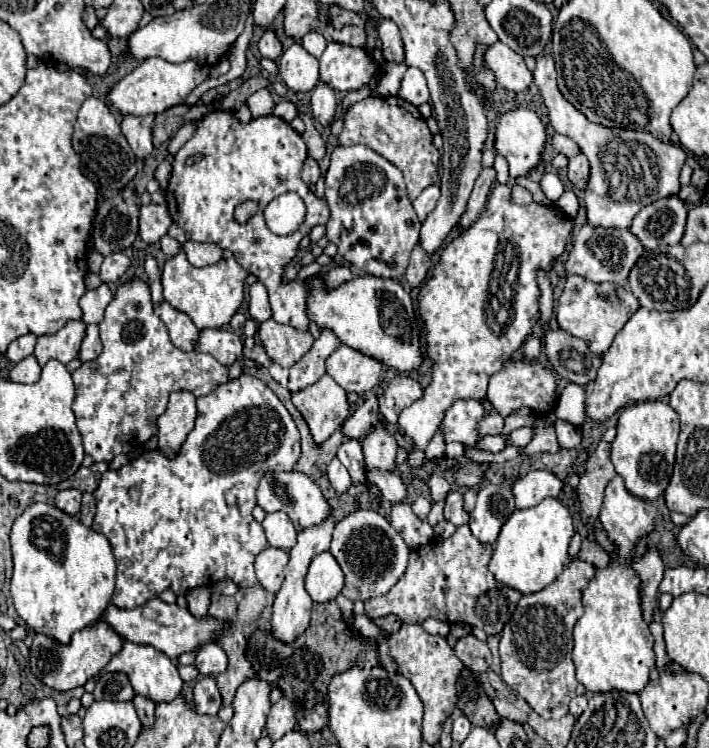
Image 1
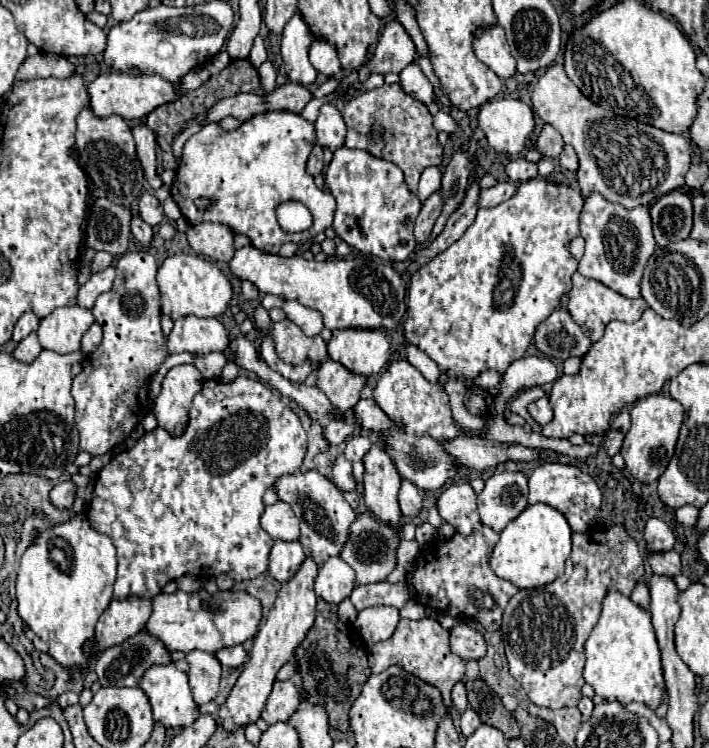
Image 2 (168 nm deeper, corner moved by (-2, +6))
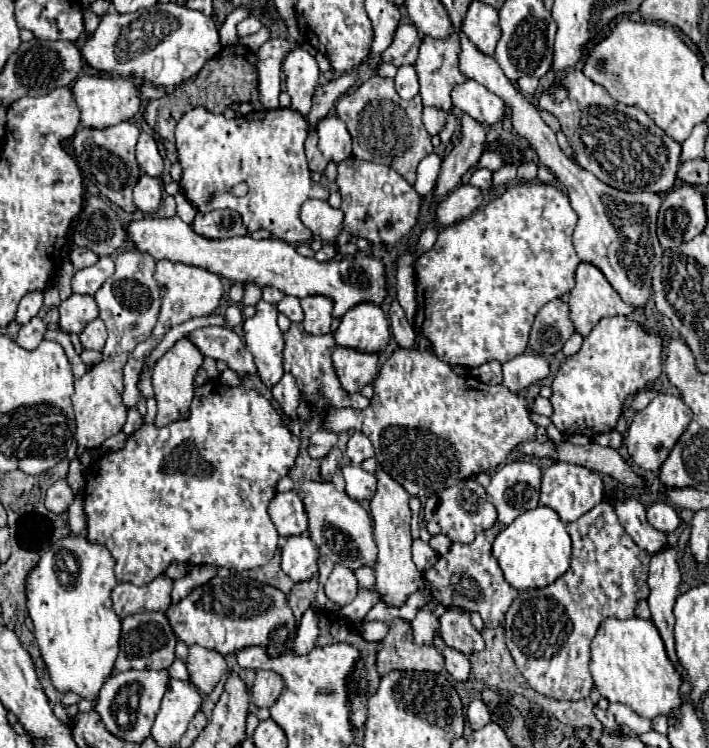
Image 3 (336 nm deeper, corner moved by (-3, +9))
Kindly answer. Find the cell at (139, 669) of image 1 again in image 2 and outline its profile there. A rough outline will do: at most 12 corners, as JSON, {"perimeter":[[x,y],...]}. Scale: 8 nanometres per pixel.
{"perimeter":[[173,662],[145,670],[139,688],[155,720],[185,728],[211,701],[195,710],[187,674]]}

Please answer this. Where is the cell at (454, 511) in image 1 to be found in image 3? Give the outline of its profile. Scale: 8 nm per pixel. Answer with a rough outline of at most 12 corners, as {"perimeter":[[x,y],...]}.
{"perimeter":[[476,479],[432,497],[424,521],[454,543],[470,543],[496,523]]}

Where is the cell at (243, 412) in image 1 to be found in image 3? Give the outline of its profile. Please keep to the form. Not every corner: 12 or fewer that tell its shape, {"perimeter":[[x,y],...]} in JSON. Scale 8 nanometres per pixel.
{"perimeter":[[210,381],[86,475],[118,581],[266,565],[300,441]]}

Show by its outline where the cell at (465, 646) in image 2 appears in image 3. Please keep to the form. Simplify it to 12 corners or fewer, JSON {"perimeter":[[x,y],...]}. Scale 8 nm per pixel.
{"perimeter":[[446,607],[440,633],[464,655],[484,649],[470,613]]}

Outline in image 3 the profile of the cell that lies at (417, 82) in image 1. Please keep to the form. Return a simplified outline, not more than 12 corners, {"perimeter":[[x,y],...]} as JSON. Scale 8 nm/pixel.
{"perimeter":[[414,65],[398,67],[394,77],[402,99],[418,95],[418,77]]}

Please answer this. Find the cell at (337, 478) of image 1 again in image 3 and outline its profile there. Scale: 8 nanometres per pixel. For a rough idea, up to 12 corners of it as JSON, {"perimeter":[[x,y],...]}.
{"perimeter":[[360,465],[342,469],[346,493],[356,501],[370,501],[376,477]]}

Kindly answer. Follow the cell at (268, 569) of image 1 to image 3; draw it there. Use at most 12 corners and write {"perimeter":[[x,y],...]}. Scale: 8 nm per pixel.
{"perimeter":[[288,537],[282,571],[302,583],[318,571],[318,545]]}

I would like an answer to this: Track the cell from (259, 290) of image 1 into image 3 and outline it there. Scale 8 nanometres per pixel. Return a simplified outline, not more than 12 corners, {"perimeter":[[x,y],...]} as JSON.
{"perimeter":[[290,295],[278,303],[278,311],[290,321],[300,323],[304,317],[300,299]]}

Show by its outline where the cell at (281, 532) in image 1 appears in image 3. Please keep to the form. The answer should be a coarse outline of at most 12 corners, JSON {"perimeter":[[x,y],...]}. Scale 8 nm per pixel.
{"perimeter":[[296,491],[276,493],[270,519],[284,537],[308,529],[306,509]]}

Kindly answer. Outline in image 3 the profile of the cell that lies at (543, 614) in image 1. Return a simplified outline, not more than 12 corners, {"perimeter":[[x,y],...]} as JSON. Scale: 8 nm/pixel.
{"perimeter":[[608,501],[566,525],[570,569],[522,591],[506,645],[560,701],[594,689],[590,643],[648,599],[650,555]]}

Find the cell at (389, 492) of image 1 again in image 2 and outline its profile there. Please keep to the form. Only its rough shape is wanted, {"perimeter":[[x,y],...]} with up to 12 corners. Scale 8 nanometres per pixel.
{"perimeter":[[403,478],[397,498],[403,516],[421,512],[421,496],[413,482]]}

